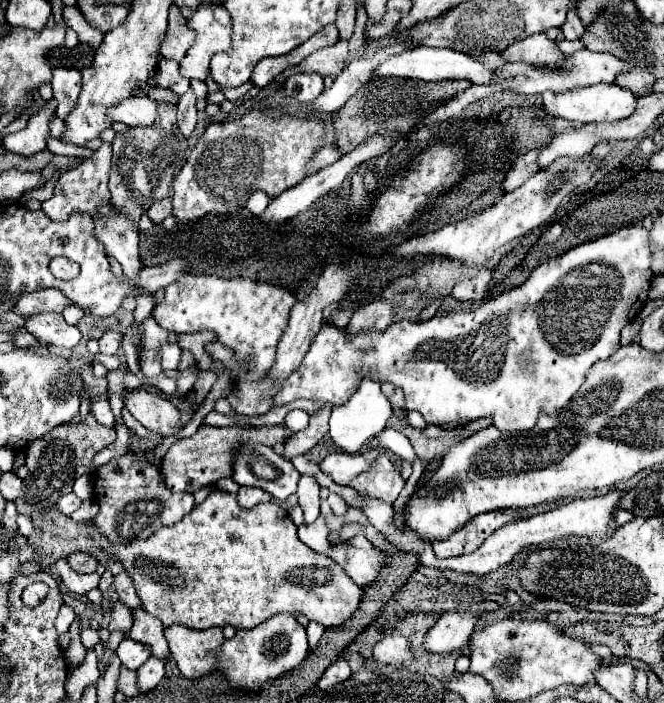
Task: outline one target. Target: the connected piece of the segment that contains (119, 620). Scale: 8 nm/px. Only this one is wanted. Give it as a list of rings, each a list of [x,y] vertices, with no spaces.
[[[117,601],[113,611],[111,611],[111,623],[109,623],[109,631],[125,631],[133,625],[133,609],[127,607],[125,603]]]

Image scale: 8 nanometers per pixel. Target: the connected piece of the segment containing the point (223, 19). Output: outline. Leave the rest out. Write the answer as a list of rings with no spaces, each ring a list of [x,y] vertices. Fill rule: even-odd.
[[[203,3],[187,19],[187,25],[195,31],[195,43],[189,47],[179,69],[187,79],[205,81],[211,57],[229,49],[231,17],[223,5]]]

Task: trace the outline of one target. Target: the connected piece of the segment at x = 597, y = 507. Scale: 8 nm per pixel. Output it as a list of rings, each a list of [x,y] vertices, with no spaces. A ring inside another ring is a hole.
[[[609,491],[603,497],[589,497],[589,499],[581,497],[581,499],[573,499],[569,503],[563,503],[553,511],[529,517],[525,521],[517,521],[515,525],[503,525],[501,529],[491,533],[491,537],[485,539],[483,545],[475,553],[461,555],[461,557],[439,559],[433,553],[431,543],[423,543],[415,535],[409,535],[409,533],[401,535],[397,547],[415,553],[421,559],[423,565],[429,565],[429,567],[435,567],[435,569],[453,569],[453,571],[459,571],[459,573],[487,575],[487,573],[497,571],[499,567],[505,567],[507,563],[511,563],[513,557],[529,545],[539,545],[539,543],[545,543],[545,541],[555,541],[555,539],[571,537],[571,535],[577,535],[577,537],[603,537],[603,535],[607,535],[609,525],[613,523],[613,515],[617,511],[617,501],[621,497],[623,497],[623,493],[619,493],[619,491]]]

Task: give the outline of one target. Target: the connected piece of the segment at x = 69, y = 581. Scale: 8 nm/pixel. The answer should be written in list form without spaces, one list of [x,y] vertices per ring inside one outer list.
[[[55,559],[51,565],[55,567],[57,575],[61,577],[65,589],[69,589],[69,591],[75,593],[75,595],[85,595],[85,593],[89,593],[91,589],[97,589],[97,585],[99,585],[99,575],[97,575],[97,573],[93,573],[93,575],[75,573],[75,571],[67,565],[65,559]]]

